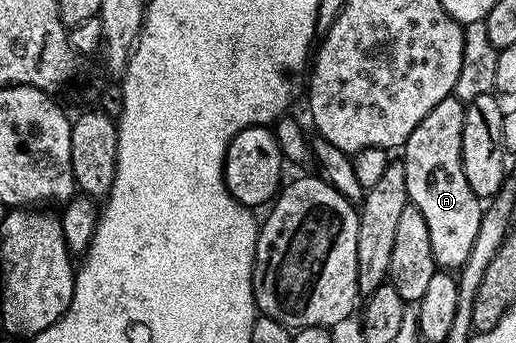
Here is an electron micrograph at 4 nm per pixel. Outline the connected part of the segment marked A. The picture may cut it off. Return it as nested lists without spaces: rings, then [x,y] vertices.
[[[454,95],[446,97],[421,119],[421,123],[417,123],[415,133],[409,135],[401,149],[407,200],[425,215],[433,243],[433,259],[443,271],[459,271],[469,259],[484,210],[481,198],[473,195],[473,187],[469,187],[469,179],[465,179],[465,167],[461,163],[461,131],[464,127],[464,102]]]

